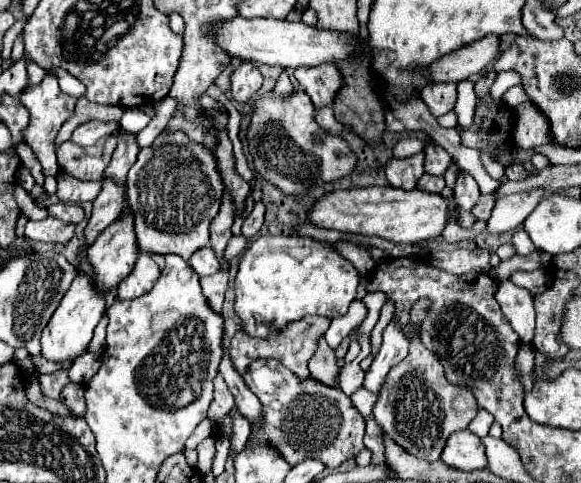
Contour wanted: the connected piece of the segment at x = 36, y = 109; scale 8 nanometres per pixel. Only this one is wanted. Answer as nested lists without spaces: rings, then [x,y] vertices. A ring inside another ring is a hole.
[[[46,75],[46,77],[42,79],[42,83],[38,83],[38,85],[28,85],[28,87],[20,93],[20,101],[22,101],[22,105],[32,113],[32,119],[30,119],[28,127],[26,127],[24,133],[22,133],[22,139],[24,139],[24,143],[34,151],[36,159],[40,161],[44,177],[56,175],[56,173],[58,173],[58,161],[56,161],[56,153],[54,153],[54,139],[56,139],[56,135],[58,135],[62,123],[68,121],[68,119],[74,115],[76,99],[60,91],[58,79],[56,79],[54,75]]]

